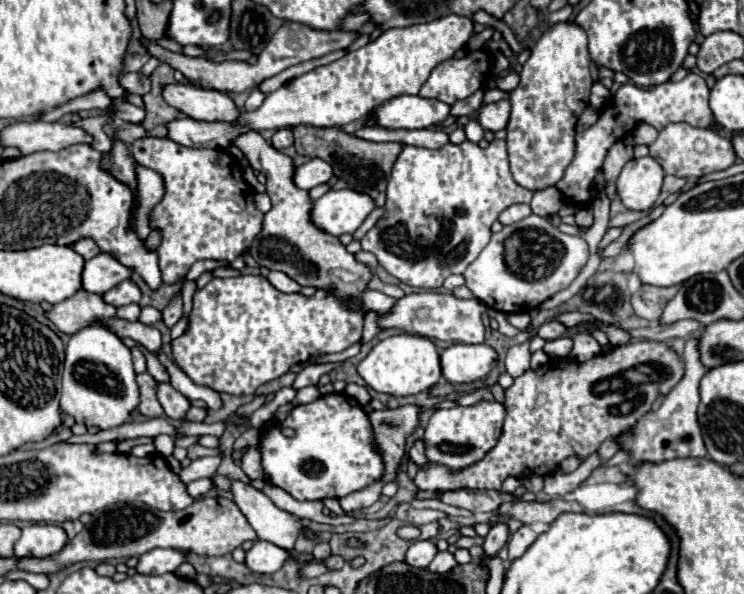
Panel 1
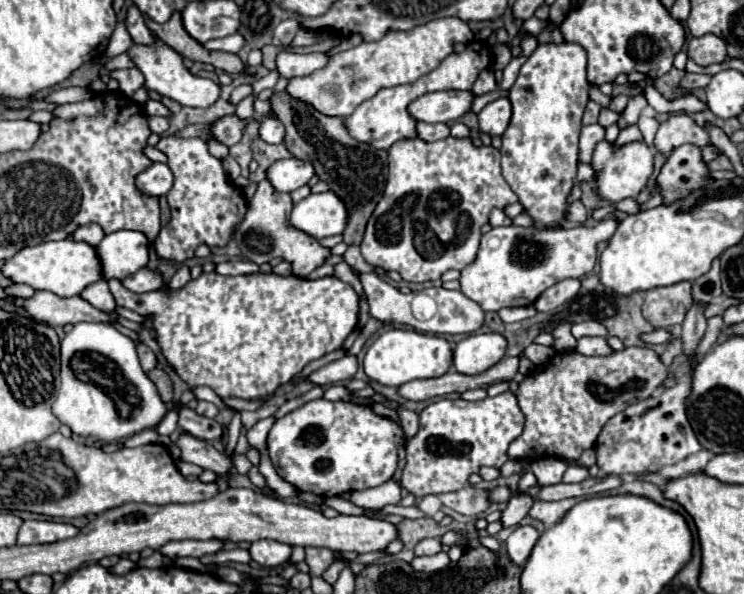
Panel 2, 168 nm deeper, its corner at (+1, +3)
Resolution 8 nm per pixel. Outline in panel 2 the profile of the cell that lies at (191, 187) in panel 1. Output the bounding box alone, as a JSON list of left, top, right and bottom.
[155,137,247,263]

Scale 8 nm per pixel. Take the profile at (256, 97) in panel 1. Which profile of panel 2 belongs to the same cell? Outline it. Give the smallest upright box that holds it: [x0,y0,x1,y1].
[237,97,253,119]

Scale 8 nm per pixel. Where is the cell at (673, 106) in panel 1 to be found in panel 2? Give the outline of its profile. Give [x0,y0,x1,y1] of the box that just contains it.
[579,123,605,163]

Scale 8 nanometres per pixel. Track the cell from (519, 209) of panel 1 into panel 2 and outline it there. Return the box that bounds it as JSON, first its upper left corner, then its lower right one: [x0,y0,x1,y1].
[489,209,511,227]

